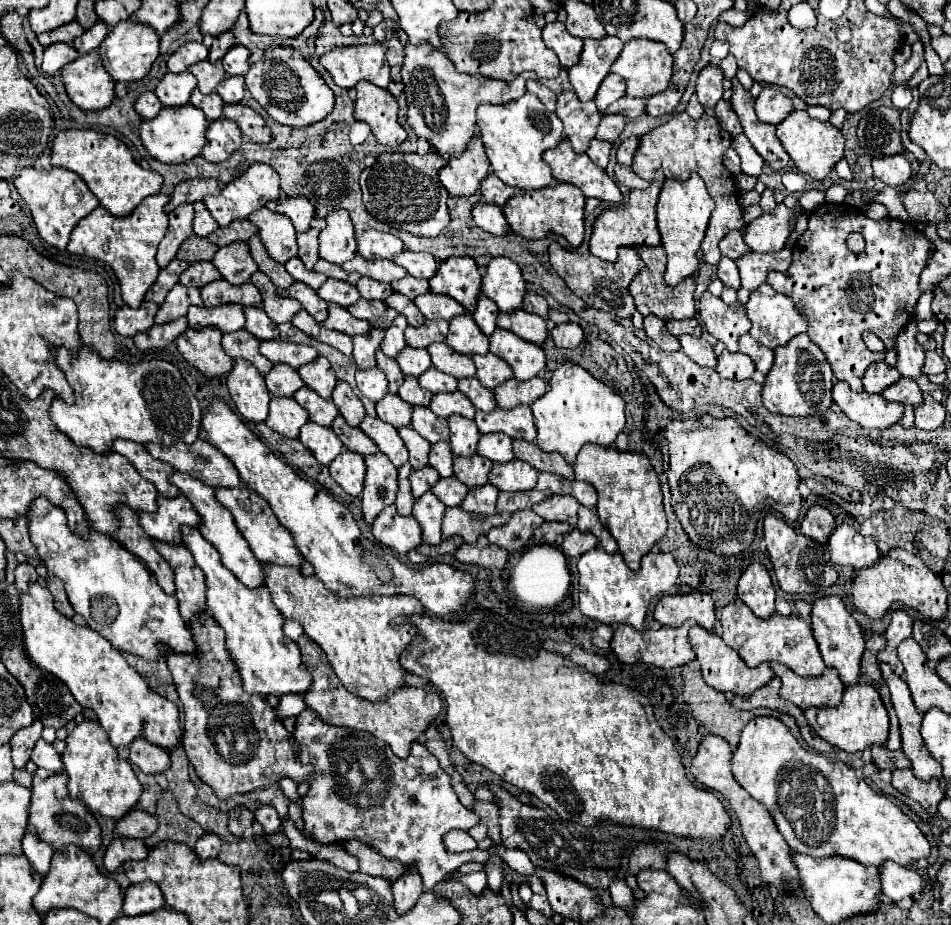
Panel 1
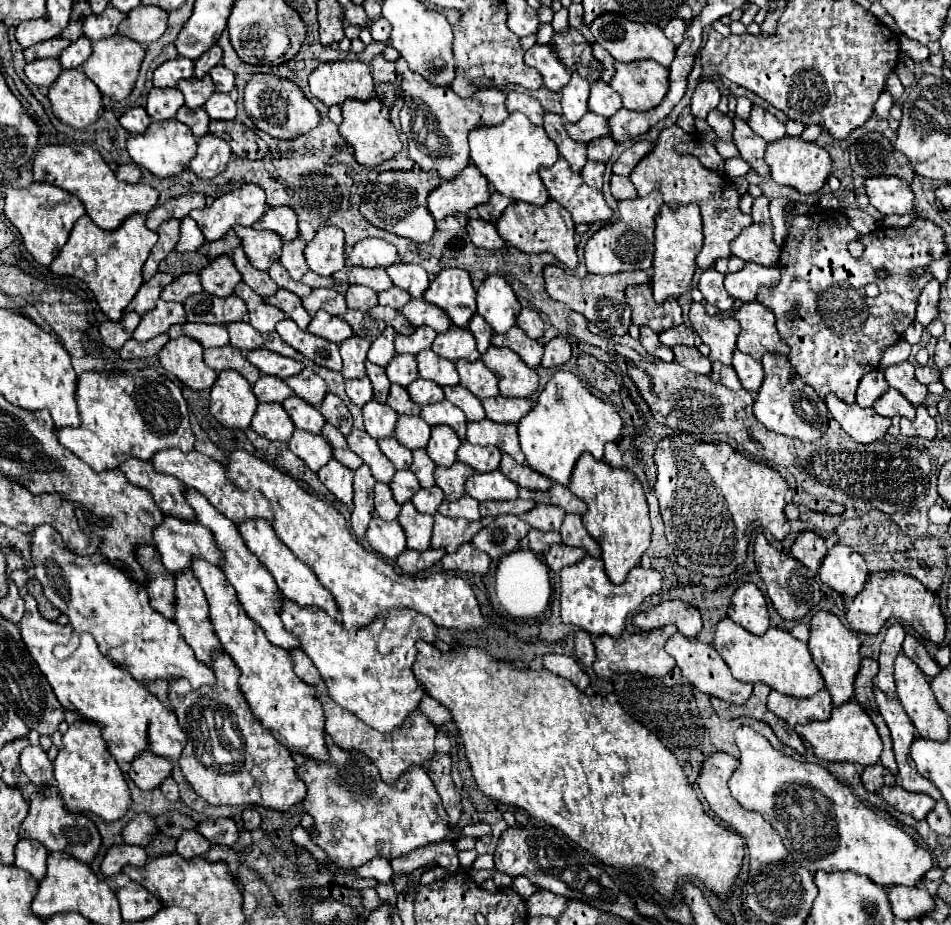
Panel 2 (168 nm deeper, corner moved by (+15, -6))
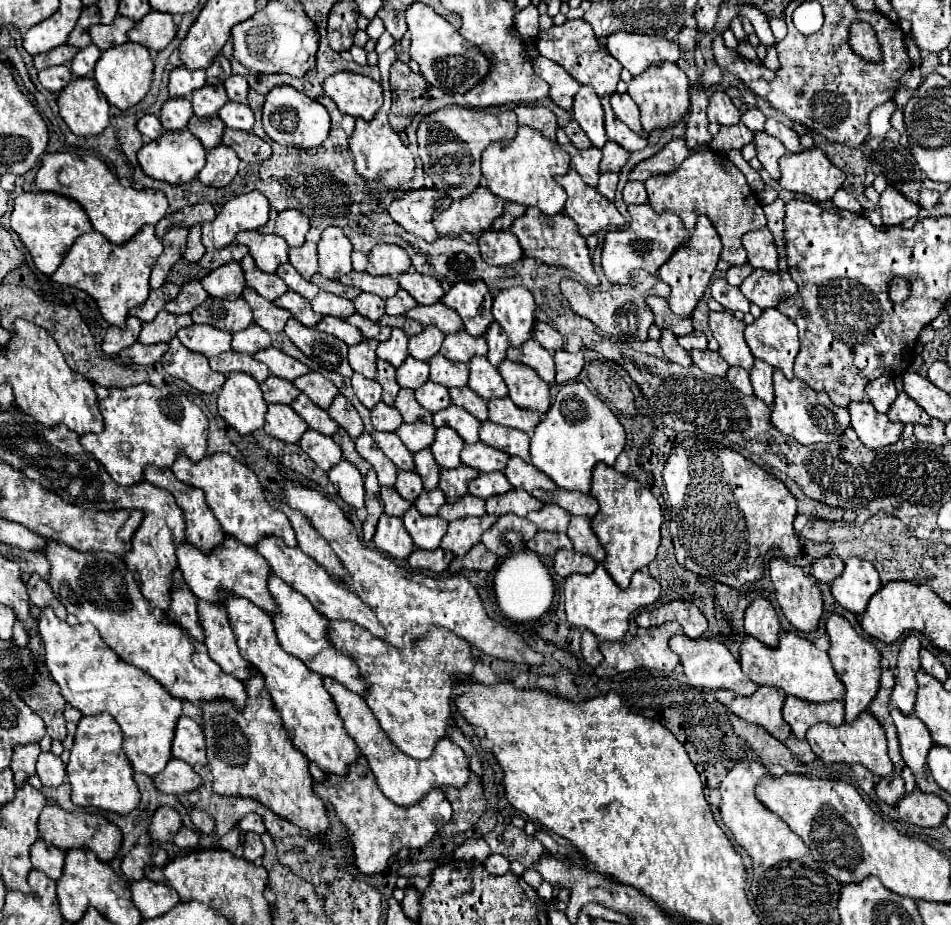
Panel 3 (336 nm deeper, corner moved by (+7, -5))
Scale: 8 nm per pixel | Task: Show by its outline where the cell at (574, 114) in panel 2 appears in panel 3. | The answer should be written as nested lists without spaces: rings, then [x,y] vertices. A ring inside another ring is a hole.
[[[580,87],[580,91],[574,97],[572,113],[574,113],[574,119],[578,121],[578,125],[584,129],[584,133],[592,141],[592,145],[602,149],[606,143],[604,111],[602,111],[600,99],[592,87]]]

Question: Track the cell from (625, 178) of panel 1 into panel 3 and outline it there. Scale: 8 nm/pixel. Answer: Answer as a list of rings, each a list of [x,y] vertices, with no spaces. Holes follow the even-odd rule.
[[[628,181],[626,187],[624,187],[624,191],[622,191],[622,195],[624,195],[624,203],[626,205],[648,203],[648,195],[646,195],[644,183],[640,183],[640,181]]]

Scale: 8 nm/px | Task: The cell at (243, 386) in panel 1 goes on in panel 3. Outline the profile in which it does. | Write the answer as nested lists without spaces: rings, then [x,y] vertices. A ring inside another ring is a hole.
[[[230,373],[218,395],[218,413],[240,435],[262,429],[268,403],[254,377],[248,373]]]

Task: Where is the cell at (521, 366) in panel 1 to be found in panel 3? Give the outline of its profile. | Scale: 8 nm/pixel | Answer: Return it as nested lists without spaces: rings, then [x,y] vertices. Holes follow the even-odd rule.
[[[504,361],[498,367],[504,383],[508,385],[508,397],[520,407],[538,413],[546,413],[550,409],[550,393],[548,385],[540,381],[534,369],[526,365],[518,365],[512,361]]]

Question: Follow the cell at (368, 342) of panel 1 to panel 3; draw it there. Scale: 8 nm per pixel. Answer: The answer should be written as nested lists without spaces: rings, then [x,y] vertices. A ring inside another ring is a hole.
[[[364,339],[362,343],[348,349],[350,367],[368,379],[376,377],[376,345],[376,339]]]

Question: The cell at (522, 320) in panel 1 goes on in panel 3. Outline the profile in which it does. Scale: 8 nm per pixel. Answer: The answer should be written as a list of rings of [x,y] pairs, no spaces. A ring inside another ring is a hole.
[[[530,339],[520,349],[510,347],[508,359],[532,367],[540,375],[540,379],[546,381],[548,385],[554,383],[554,357],[536,339]]]

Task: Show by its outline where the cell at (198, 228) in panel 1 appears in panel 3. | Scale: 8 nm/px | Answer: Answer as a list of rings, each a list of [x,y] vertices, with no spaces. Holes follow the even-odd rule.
[[[194,225],[188,233],[188,249],[184,253],[184,259],[190,263],[196,263],[202,259],[202,255],[206,253],[202,241],[200,241],[200,225]]]

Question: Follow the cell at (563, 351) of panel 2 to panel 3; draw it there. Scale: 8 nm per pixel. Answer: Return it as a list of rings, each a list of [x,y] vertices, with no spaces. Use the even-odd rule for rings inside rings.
[[[560,349],[560,351],[554,353],[554,361],[556,361],[556,383],[558,385],[576,381],[576,377],[580,375],[580,371],[584,367],[582,351],[568,353],[568,351]]]

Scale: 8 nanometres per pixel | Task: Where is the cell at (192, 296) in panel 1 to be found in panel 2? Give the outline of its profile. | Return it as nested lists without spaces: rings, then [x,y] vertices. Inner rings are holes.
[[[156,302],[156,308],[150,310],[148,314],[142,316],[140,324],[134,330],[134,338],[138,342],[148,342],[150,338],[166,332],[172,324],[184,324],[186,322],[186,312],[180,302]]]

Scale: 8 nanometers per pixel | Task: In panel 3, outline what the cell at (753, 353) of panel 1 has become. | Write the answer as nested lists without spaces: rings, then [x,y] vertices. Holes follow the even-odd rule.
[[[756,359],[754,369],[750,371],[750,379],[752,379],[752,385],[754,385],[754,395],[768,405],[772,405],[772,401],[774,401],[772,373],[774,373],[772,365],[768,365],[766,361],[760,361],[760,359]]]

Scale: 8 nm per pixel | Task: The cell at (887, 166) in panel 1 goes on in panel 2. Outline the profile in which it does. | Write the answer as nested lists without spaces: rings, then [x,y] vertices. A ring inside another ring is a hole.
[[[866,178],[864,188],[870,204],[880,210],[880,214],[904,216],[914,210],[914,192],[910,190],[908,182],[900,182],[900,178]]]

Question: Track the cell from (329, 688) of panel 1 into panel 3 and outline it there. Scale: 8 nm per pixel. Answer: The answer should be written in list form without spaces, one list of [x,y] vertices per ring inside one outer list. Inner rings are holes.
[[[328,677],[324,679],[324,687],[332,695],[332,699],[336,701],[338,713],[340,713],[340,717],[344,721],[344,727],[346,727],[348,735],[356,741],[356,745],[360,747],[360,751],[368,759],[368,763],[372,767],[372,773],[374,773],[374,777],[378,781],[378,787],[396,805],[404,805],[404,807],[414,805],[426,793],[430,793],[432,787],[438,787],[438,789],[456,787],[456,789],[460,789],[460,787],[464,787],[468,783],[468,777],[470,777],[470,759],[448,737],[442,739],[436,745],[436,749],[434,749],[434,753],[432,753],[430,759],[426,759],[426,761],[412,759],[412,757],[408,757],[408,755],[404,755],[402,751],[396,749],[396,745],[382,731],[378,719],[374,717],[374,713],[370,711],[370,707],[366,705],[366,701],[360,695],[344,689],[344,685],[340,685],[340,683],[336,683],[336,681],[328,679]]]

